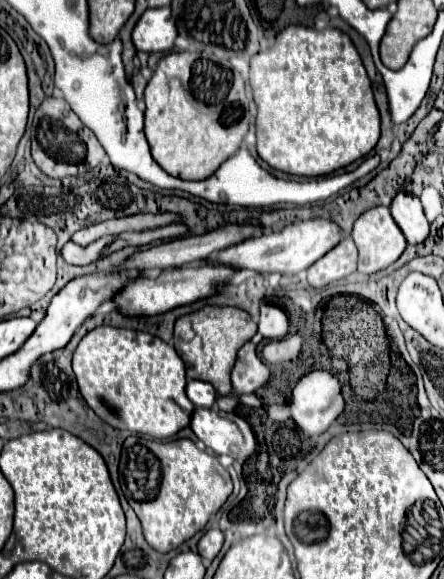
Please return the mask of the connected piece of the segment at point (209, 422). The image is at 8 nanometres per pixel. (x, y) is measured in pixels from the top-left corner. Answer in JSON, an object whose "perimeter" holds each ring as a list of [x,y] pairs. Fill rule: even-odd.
{"perimeter":[[[197,408],[191,428],[195,436],[219,456],[227,454],[245,460],[257,448],[257,440],[250,425],[234,413]]]}

